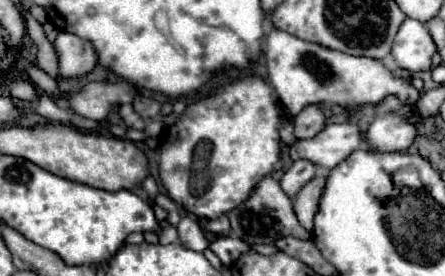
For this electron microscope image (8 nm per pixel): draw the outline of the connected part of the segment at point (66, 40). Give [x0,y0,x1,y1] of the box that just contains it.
[53,32,97,80]

